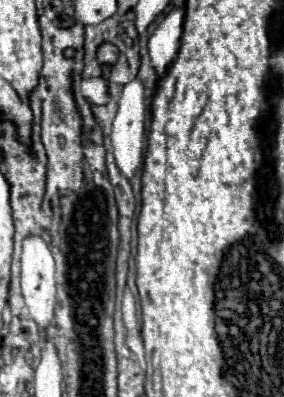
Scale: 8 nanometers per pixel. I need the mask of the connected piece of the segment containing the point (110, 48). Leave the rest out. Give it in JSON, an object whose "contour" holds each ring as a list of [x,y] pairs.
{"contour":[[[105,42],[105,44],[101,44],[101,46],[97,48],[97,60],[99,60],[99,64],[109,64],[109,66],[113,66],[113,64],[117,62],[117,58],[119,58],[119,50],[117,50],[115,44]]]}

